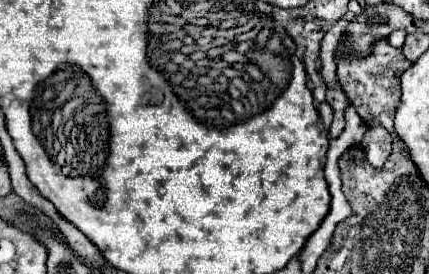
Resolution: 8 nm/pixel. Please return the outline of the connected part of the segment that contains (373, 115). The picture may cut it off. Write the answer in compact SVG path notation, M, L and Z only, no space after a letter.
M387 40L373 46L373 54L367 58L335 58L337 60L337 78L341 82L341 88L345 96L355 106L357 114L367 126L385 126L391 128L391 116L395 112L395 106L399 104L401 84L399 76L411 66L403 52L399 48L393 48Z

